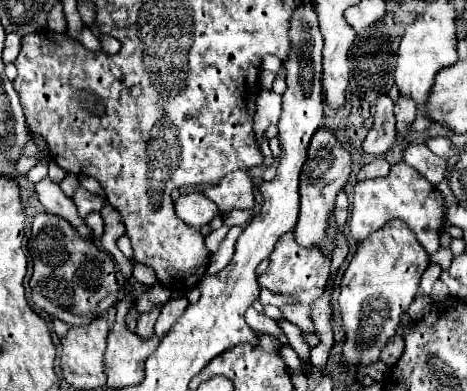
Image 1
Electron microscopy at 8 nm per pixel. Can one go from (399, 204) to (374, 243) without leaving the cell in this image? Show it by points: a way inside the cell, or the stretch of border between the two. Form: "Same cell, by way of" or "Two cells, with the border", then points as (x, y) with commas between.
Two cells, with the border (359, 243), (367, 238), (369, 234), (376, 232), (379, 228), (383, 228), (387, 222), (394, 219), (401, 219), (404, 223), (407, 223), (414, 233)

